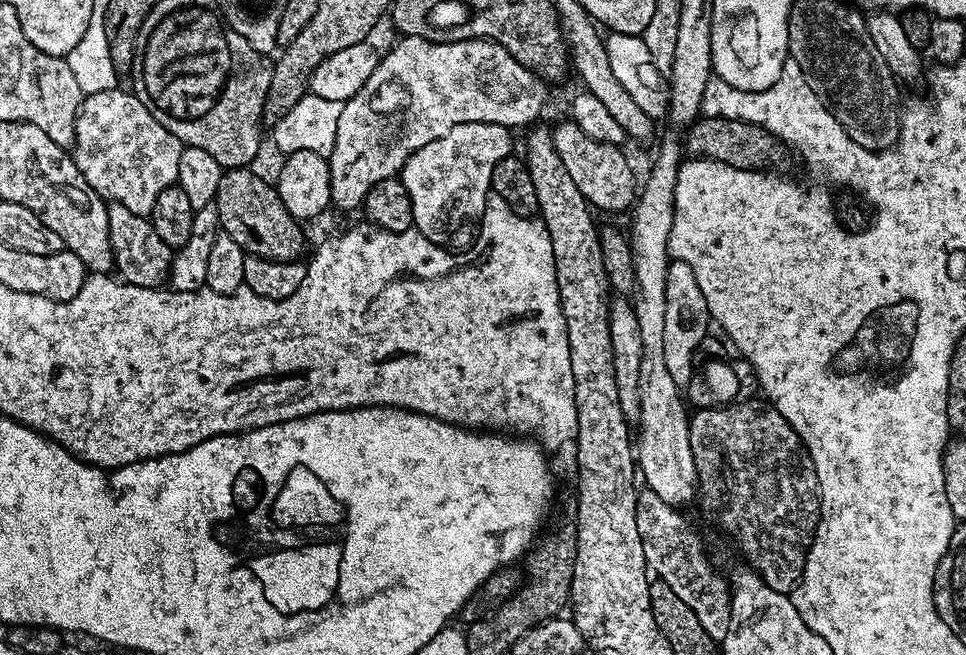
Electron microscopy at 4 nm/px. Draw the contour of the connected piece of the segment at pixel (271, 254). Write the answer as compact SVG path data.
M251 167L229 168L221 178L214 201L221 233L234 238L249 256L261 256L267 260L301 259L305 255L301 221L294 219L290 210L282 206L282 198L275 187L252 171Z

